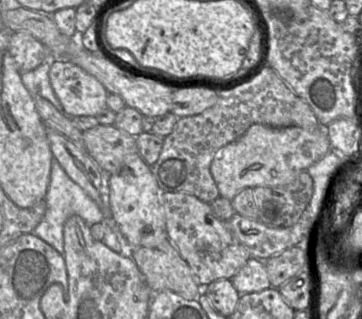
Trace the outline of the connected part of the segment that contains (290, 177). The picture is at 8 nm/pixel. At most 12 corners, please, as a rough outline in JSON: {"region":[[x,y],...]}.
{"region":[[254,124],[216,152],[219,196],[291,183],[330,150],[326,127]]}

